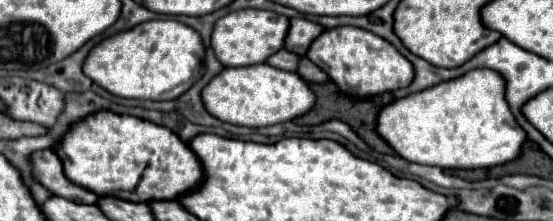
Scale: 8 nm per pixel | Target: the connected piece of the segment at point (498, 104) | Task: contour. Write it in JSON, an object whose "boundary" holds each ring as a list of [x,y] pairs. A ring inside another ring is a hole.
{"boundary":[[[473,69],[457,79],[441,81],[419,93],[411,93],[385,105],[377,115],[377,133],[407,161],[437,165],[441,169],[479,169],[513,161],[521,153],[525,133],[509,111],[505,101],[505,81],[493,69]]]}

